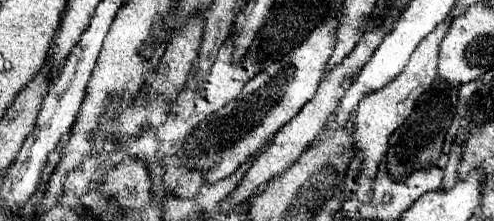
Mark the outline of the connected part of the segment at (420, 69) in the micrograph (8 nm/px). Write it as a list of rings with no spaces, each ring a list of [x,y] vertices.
[[[448,16],[442,24],[438,24],[438,28],[434,28],[434,32],[430,32],[420,44],[418,48],[412,52],[408,64],[404,66],[404,70],[390,80],[386,86],[382,86],[376,92],[370,92],[366,96],[366,100],[362,100],[358,104],[358,112],[352,116],[352,128],[354,128],[354,144],[358,150],[364,152],[364,162],[362,162],[362,174],[358,178],[358,190],[356,196],[362,202],[368,202],[372,196],[372,182],[374,182],[374,174],[380,166],[380,162],[386,156],[386,144],[390,134],[406,120],[406,116],[410,116],[416,100],[420,98],[420,94],[432,84],[432,80],[436,78],[436,62],[438,62],[438,46],[442,42],[442,38],[446,36],[446,32],[450,30],[452,24],[452,16]]]

